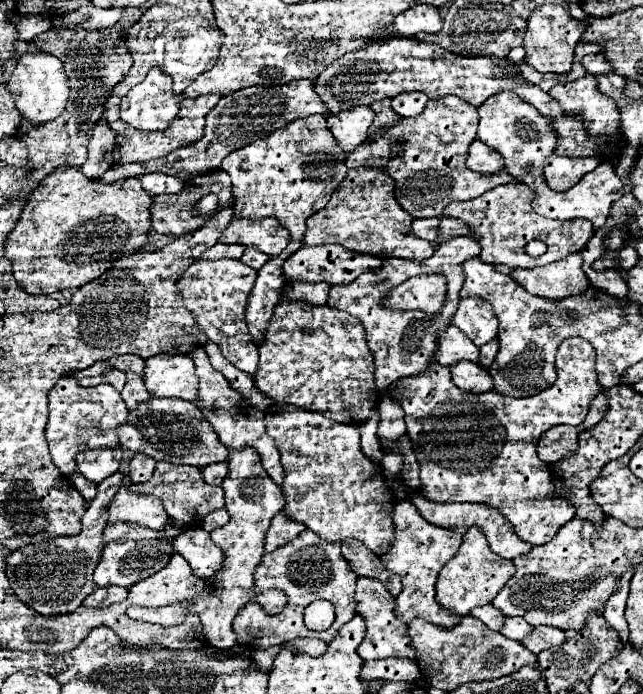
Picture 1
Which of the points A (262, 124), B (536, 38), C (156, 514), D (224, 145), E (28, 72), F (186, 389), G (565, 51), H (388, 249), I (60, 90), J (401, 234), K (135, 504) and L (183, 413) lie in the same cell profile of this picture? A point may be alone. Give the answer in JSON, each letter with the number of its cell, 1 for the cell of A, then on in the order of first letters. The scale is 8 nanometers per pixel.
{"A":1,"B":2,"C":3,"D":1,"E":4,"F":5,"G":2,"H":6,"I":4,"J":6,"K":3,"L":7}

